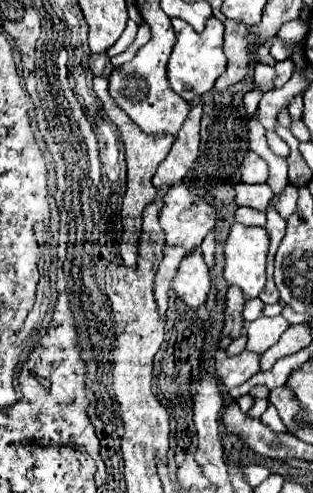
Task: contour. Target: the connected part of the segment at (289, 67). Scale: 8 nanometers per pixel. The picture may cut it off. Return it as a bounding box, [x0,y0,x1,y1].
[273,59,293,89]

